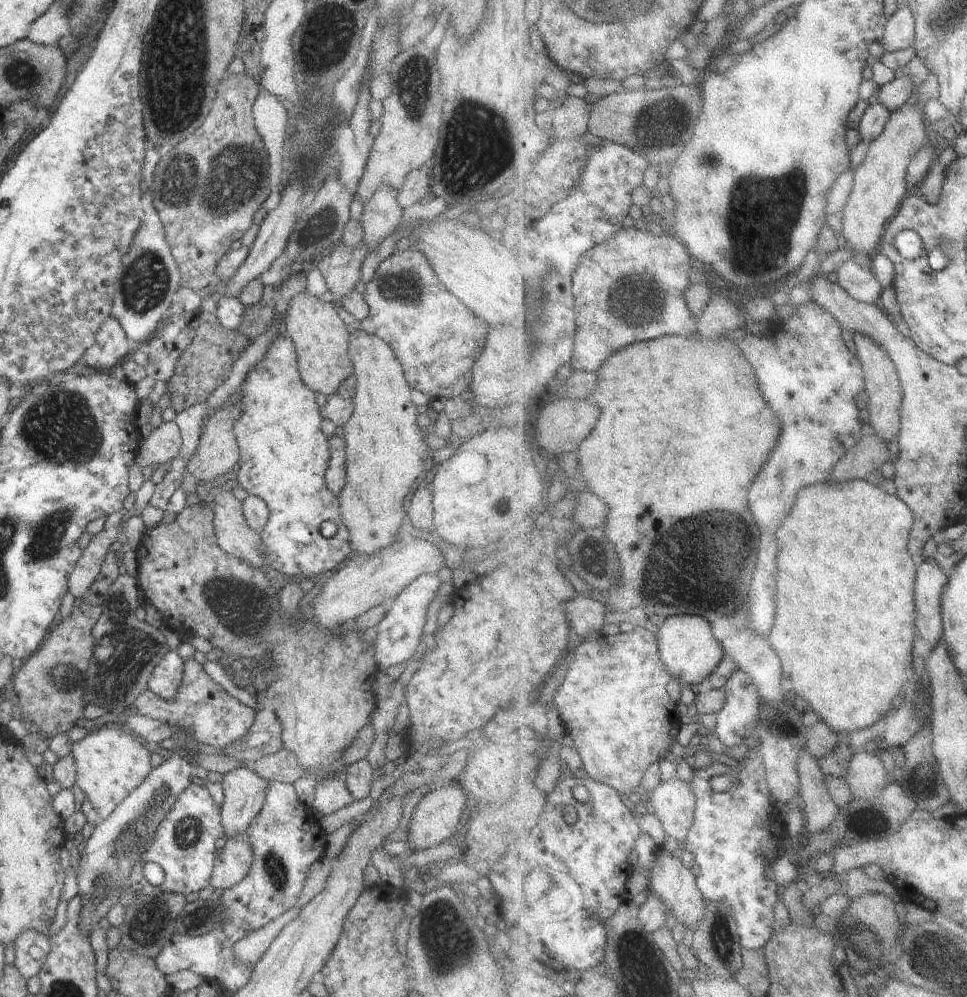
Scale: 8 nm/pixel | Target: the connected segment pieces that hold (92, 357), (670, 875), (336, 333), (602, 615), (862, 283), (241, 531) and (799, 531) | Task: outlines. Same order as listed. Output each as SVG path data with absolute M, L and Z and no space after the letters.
M114 316L106 318L106 324L102 324L96 332L96 340L82 358L82 366L94 368L95 372L109 372L116 368L122 358L126 358L132 345L122 326Z
M662 850L658 855L658 862L652 868L649 876L649 892L664 898L671 911L675 913L675 920L688 925L691 929L696 930L700 920L706 914L706 900L700 886L698 878L691 869L684 866L682 858L668 850Z
M310 293L293 296L284 317L285 334L294 342L302 382L317 394L334 395L338 386L354 372L348 356L351 329L338 316L332 300Z
M580 592L566 604L568 618L575 632L588 638L590 634L602 632L608 618L608 606L597 596L586 596Z
M855 258L845 261L837 274L840 286L857 300L870 304L881 302L884 286L873 272L856 263Z
M220 489L209 491L206 501L214 512L212 524L218 546L224 552L248 562L252 568L262 568L266 558L260 554L261 535L246 524L243 502L231 491Z
M863 479L852 482L823 481L802 490L802 498L796 503L796 510L786 520L780 532L782 552L780 552L780 580L778 580L778 616L776 626L770 636L772 646L782 658L782 688L787 697L801 696L828 726L838 733L850 734L869 729L880 720L886 720L892 706L898 707L900 692L910 680L910 666L915 662L914 646L919 639L917 630L918 606L916 606L916 574L918 566L910 554L910 536L914 530L914 512L897 494L888 494L880 483Z

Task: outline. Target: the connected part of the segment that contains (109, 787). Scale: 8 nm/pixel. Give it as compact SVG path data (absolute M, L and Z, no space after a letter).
M105 725L92 729L84 738L73 742L70 754L76 767L75 785L84 792L100 821L108 818L118 804L146 780L152 769L151 754L146 746L122 726Z

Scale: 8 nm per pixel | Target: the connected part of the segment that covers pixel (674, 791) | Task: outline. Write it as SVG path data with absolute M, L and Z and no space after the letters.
M677 775L674 778L662 781L646 798L646 801L651 812L663 823L666 834L675 838L683 847L687 842L692 825L695 823L697 811L696 795L692 790L692 784L682 780Z

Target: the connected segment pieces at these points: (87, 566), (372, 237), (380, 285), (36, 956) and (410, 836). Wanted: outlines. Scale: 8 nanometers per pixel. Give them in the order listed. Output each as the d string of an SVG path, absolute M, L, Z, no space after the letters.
M106 522L103 529L92 536L90 543L84 550L68 577L68 588L74 598L82 598L88 588L101 575L102 564L109 552L108 547L114 541L112 532L119 532L118 524Z
M380 186L363 206L363 242L370 252L376 250L401 223L403 208L398 204L397 194L390 186Z
M402 250L392 253L378 264L373 279L366 284L366 290L361 295L369 306L369 313L364 320L358 322L358 326L364 332L377 336L394 350L394 356L400 360L410 388L420 390L432 400L454 398L471 388L474 362L484 350L488 326L482 324L478 316L474 316L442 286L422 252Z
M24 930L14 943L16 970L28 980L36 976L47 957L49 937L46 933Z
M446 786L440 790L434 790L418 802L416 812L413 812L407 825L405 842L409 844L411 852L418 852L427 848L434 848L444 838L452 836L458 828L460 816L466 810L466 794L458 786Z

